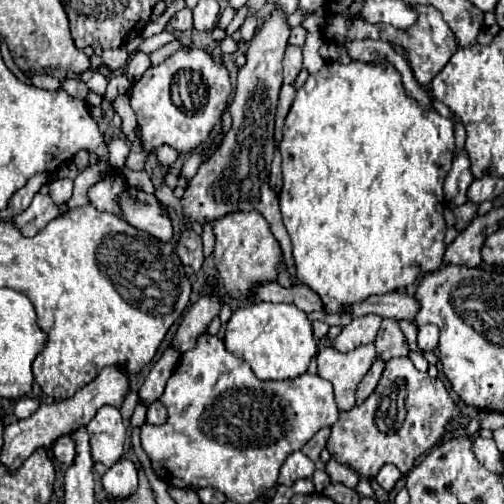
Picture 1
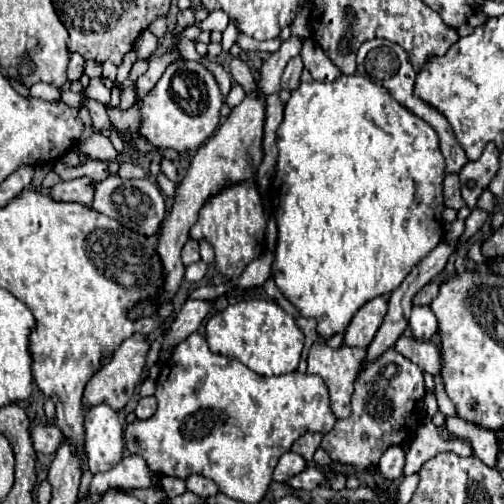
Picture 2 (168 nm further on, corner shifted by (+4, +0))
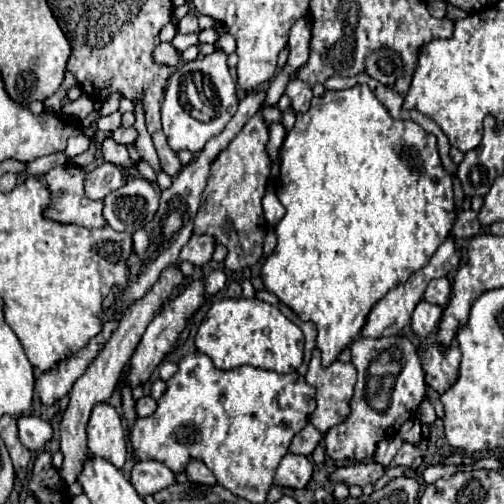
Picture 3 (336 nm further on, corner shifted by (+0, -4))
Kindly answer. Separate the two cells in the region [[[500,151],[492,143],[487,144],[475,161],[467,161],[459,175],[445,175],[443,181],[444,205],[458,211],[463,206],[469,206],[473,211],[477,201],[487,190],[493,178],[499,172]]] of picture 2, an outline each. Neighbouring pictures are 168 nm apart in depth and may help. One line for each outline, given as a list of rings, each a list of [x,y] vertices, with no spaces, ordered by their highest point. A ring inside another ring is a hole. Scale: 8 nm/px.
[[[492,143],[487,144],[475,161],[467,161],[459,172],[460,191],[464,203],[473,211],[477,208],[477,201],[487,190],[493,178],[499,172],[500,151]]]
[[[448,174],[445,175],[443,181],[443,197],[444,205],[452,210],[458,211],[466,206],[460,191],[460,181],[458,175]]]

